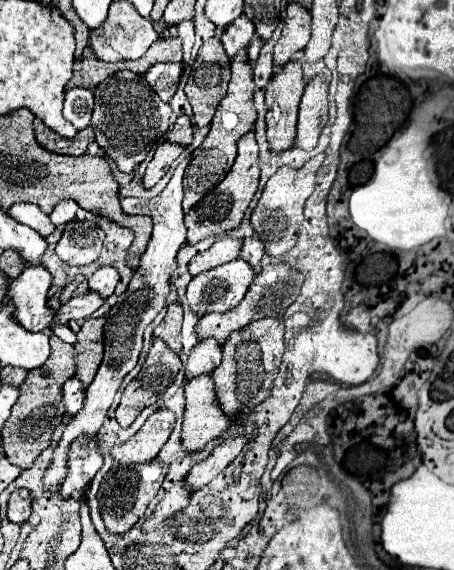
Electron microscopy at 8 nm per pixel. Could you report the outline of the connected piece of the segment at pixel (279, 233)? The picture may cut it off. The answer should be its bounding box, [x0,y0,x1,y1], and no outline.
[250,153,324,257]

